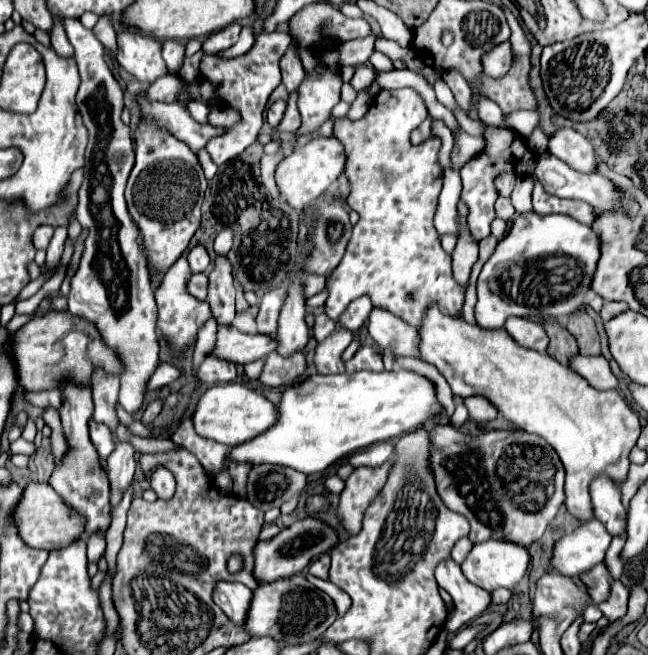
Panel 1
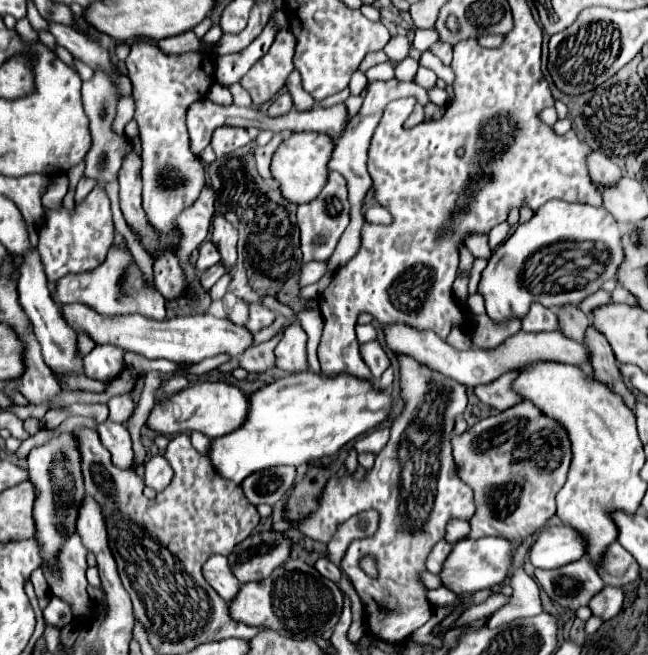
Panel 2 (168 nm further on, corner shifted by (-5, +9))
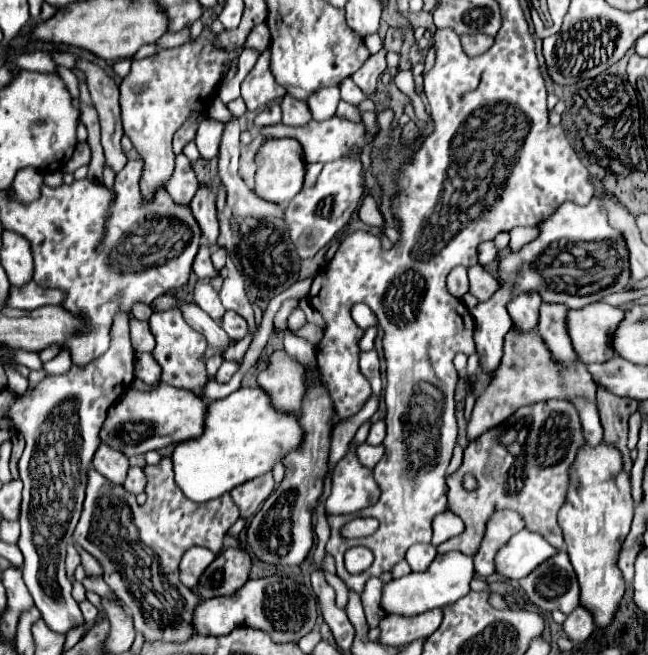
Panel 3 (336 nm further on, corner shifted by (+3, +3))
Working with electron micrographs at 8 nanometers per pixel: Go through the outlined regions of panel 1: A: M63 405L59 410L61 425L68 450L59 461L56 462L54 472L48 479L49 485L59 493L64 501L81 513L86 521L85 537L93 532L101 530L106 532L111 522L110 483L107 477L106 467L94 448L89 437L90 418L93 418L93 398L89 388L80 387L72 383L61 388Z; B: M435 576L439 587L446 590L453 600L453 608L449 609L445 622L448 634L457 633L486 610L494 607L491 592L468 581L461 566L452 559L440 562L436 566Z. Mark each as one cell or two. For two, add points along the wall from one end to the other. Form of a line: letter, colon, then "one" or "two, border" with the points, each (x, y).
A: one
B: one

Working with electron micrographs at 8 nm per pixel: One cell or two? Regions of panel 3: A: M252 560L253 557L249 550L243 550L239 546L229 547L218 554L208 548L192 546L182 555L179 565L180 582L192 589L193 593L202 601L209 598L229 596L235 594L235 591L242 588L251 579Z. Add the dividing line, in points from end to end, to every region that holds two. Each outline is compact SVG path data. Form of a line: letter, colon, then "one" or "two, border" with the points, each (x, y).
A: two, border (217, 554), (201, 573), (193, 589)

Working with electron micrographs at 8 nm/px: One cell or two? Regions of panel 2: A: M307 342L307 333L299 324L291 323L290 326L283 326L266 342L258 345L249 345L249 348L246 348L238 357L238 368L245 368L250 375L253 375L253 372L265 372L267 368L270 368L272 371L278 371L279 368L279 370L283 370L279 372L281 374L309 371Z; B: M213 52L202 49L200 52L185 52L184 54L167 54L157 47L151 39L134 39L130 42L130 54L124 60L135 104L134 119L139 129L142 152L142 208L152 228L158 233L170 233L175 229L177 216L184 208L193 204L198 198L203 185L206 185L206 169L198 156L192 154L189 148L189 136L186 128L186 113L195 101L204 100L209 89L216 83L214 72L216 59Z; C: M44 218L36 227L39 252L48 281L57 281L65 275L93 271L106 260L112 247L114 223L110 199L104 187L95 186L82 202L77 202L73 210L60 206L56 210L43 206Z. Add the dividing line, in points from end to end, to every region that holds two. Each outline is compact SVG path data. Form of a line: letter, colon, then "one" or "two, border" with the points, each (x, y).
A: two, border (286, 326), (281, 333), (281, 339), (274, 347), (273, 366), (275, 369)
B: one
C: one

